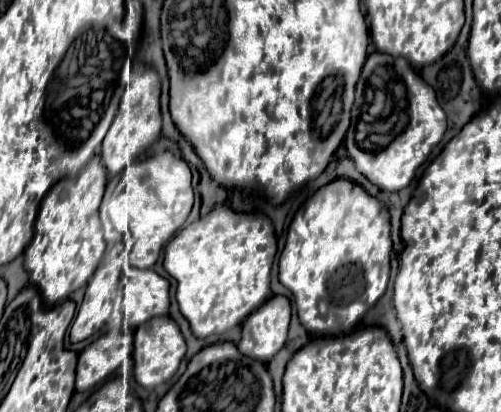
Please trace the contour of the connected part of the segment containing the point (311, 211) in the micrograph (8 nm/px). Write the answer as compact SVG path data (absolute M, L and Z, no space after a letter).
M349 179L327 183L315 191L295 215L287 243L279 259L279 281L293 293L299 321L309 335L317 337L339 337L355 331L365 313L385 293L389 281L389 259L391 259L391 223L389 211L359 185Z

